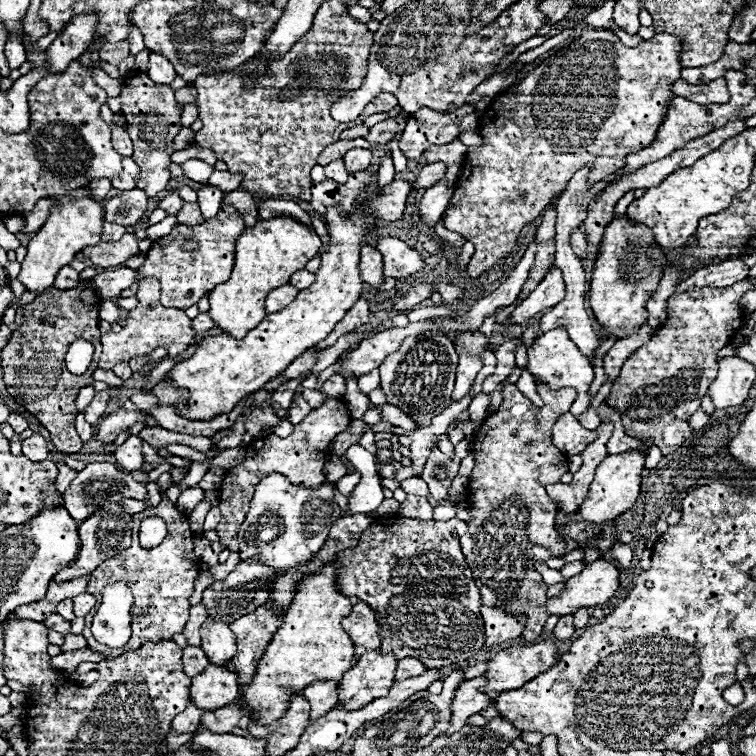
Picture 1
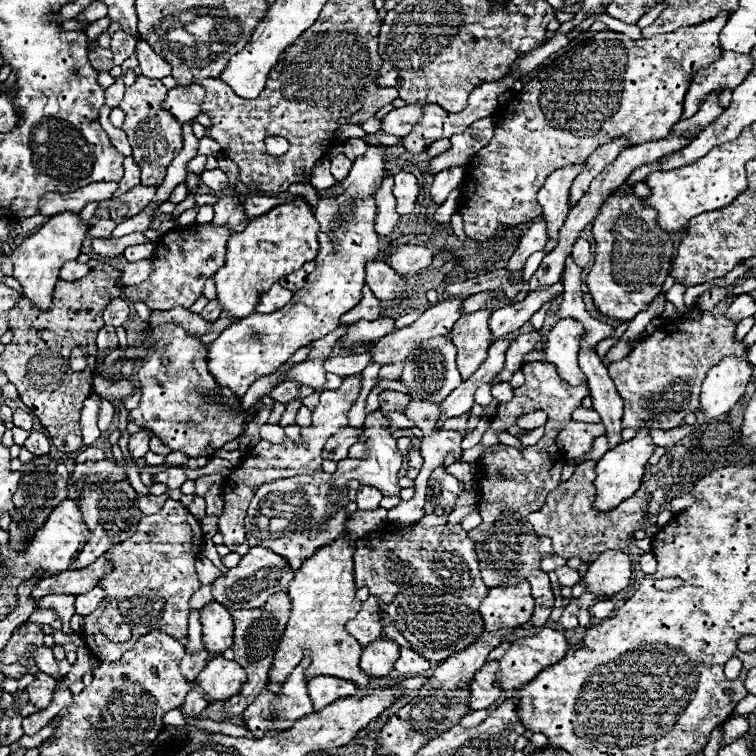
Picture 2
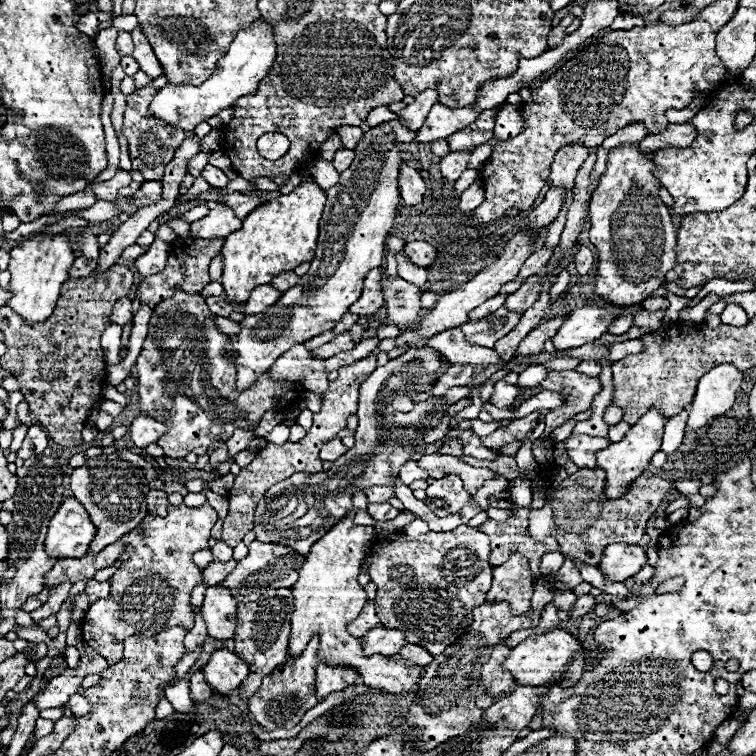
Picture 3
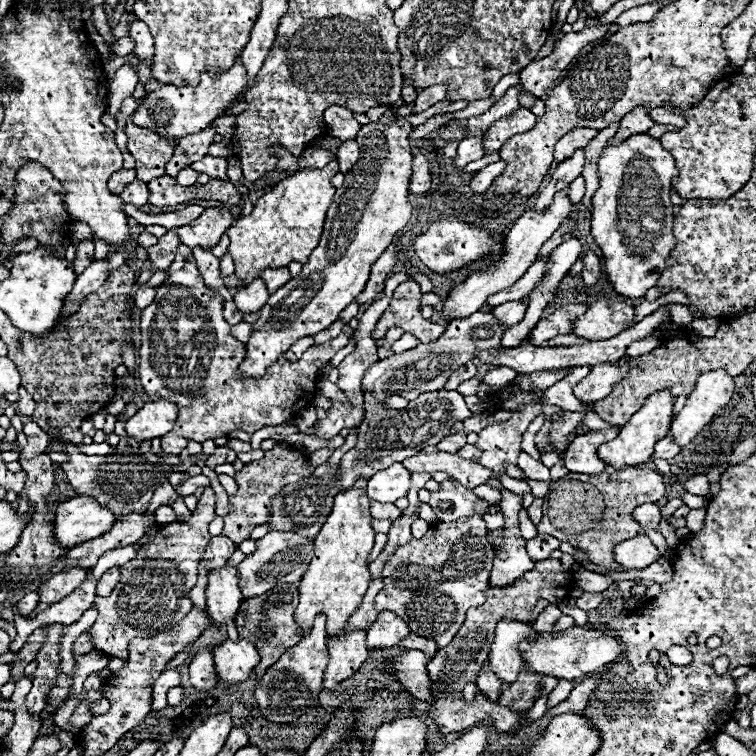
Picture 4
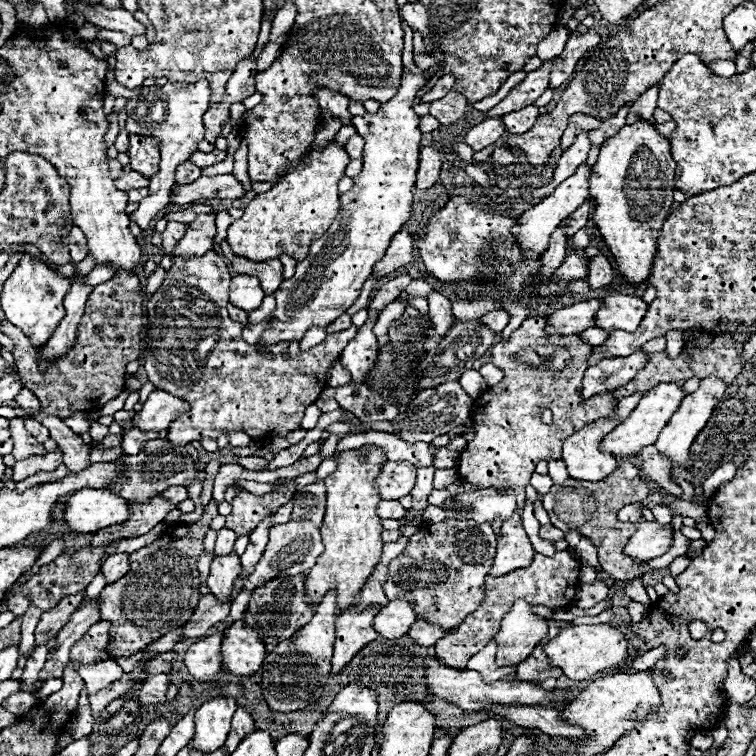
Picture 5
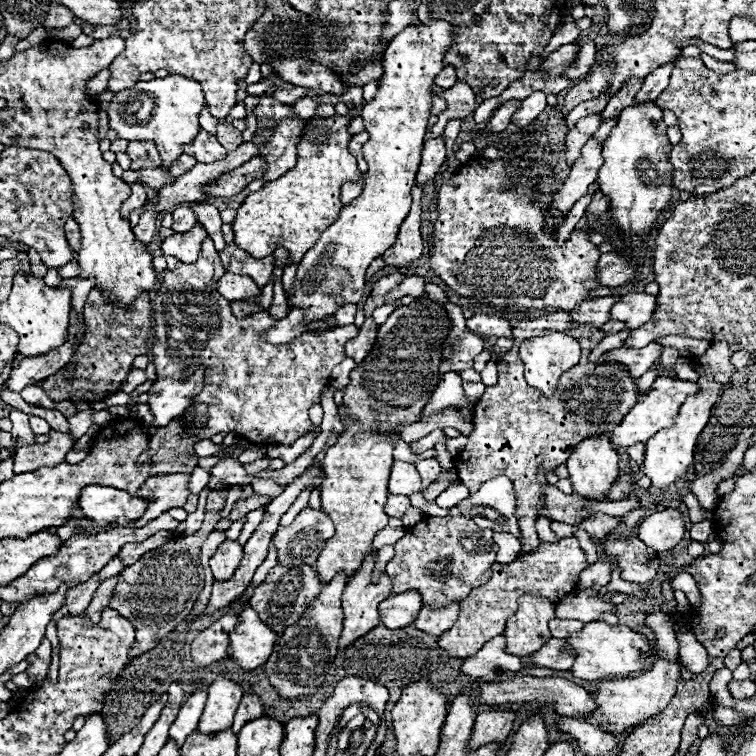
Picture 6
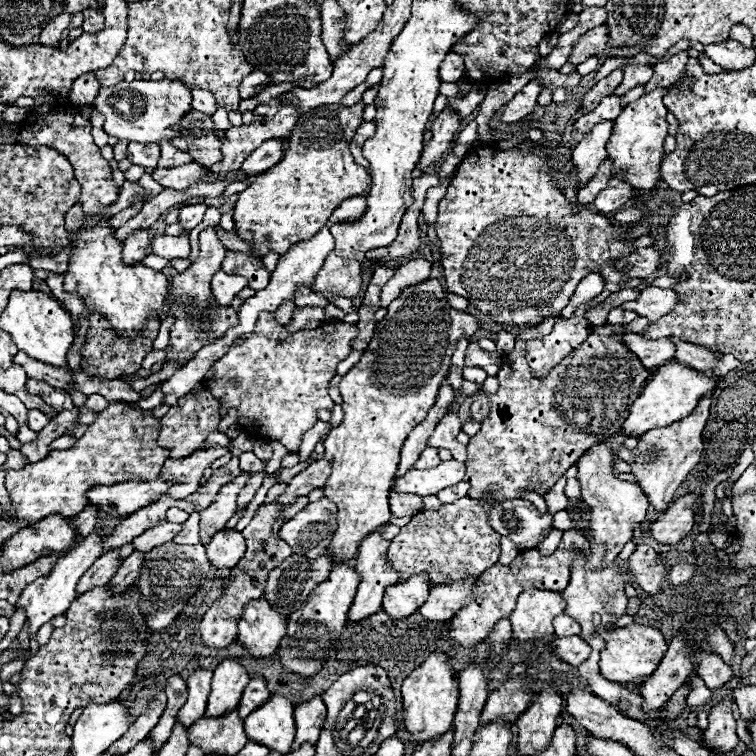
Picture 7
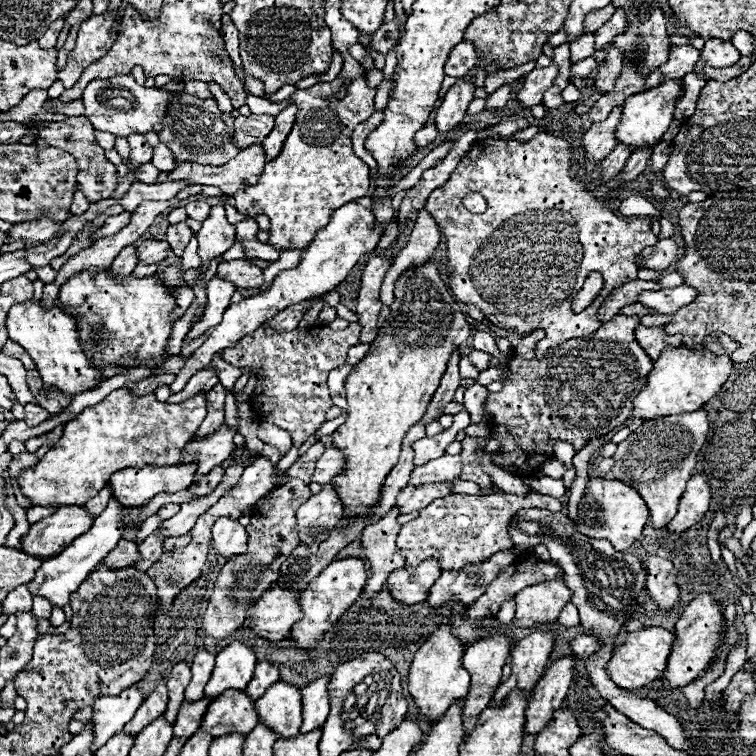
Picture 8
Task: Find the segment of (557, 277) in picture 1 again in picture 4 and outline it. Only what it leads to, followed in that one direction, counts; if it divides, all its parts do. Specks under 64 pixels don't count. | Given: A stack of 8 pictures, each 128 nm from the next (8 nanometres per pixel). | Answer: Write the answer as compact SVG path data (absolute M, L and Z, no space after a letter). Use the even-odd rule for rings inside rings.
M474 312L464 320L452 320L446 326L446 332L440 340L432 344L420 344L402 354L392 354L390 358L378 360L368 368L362 380L362 390L366 400L384 400L388 396L404 396L408 400L416 400L416 396L424 392L434 392L436 388L444 388L448 376L460 368L464 362L472 360L476 352L488 348L500 348L500 338L508 328L504 328L492 312Z

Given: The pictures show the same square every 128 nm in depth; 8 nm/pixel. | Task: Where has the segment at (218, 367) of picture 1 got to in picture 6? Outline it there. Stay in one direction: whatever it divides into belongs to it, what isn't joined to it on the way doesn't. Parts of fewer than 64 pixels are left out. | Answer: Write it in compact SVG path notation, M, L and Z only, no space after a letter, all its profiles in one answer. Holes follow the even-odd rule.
M428 20L426 24L420 24L416 28L408 26L394 36L394 40L388 44L384 52L384 76L380 80L376 98L370 104L366 104L360 112L364 120L364 130L368 130L370 134L370 140L362 148L364 160L368 162L368 172L362 176L364 180L362 194L356 198L356 202L342 208L340 218L332 226L328 226L322 232L316 246L304 254L304 258L298 262L294 290L286 292L288 306L304 310L304 320L308 322L334 316L340 306L356 304L362 298L364 286L366 286L366 268L370 266L372 260L382 256L394 244L398 228L408 216L410 204L412 204L410 192L414 188L414 178L420 166L420 152L422 152L424 134L430 118L432 86L440 68L444 68L442 60L446 50L454 44L452 28L454 28L452 24L442 20Z

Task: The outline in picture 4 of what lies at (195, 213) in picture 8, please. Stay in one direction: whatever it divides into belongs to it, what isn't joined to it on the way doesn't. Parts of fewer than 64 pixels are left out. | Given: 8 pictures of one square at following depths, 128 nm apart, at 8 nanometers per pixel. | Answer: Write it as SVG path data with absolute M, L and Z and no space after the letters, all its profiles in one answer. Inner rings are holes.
M168 230L162 238L158 238L158 242L148 250L148 260L152 262L154 270L168 270L168 264L172 264L176 250L178 250L180 238L174 234L174 230Z

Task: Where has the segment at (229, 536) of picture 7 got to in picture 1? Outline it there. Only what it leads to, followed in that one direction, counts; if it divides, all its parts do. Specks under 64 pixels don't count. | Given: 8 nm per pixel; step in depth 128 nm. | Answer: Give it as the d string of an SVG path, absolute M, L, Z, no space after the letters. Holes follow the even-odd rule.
M208 618L202 628L202 650L206 652L206 658L214 664L228 664L236 652L236 638L230 632L230 628L224 622L218 622L214 618Z

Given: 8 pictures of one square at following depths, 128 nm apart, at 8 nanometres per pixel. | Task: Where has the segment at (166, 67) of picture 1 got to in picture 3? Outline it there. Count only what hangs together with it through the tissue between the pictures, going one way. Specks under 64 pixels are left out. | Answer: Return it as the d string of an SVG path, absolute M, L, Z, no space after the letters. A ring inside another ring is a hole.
M140 28L132 30L132 40L134 40L134 58L136 62L140 64L140 70L146 72L150 78L158 78L158 76L164 76L162 72L162 66L156 58L156 54L152 52L152 46L148 42L148 38L140 32Z

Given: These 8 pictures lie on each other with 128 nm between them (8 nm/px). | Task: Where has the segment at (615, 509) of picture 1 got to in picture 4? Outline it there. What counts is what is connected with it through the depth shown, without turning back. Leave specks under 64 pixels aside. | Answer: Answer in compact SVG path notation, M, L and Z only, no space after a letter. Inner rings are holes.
M654 392L652 396L648 396L644 408L640 408L628 420L626 426L622 426L620 434L614 440L610 440L598 448L600 460L604 460L612 468L628 468L628 466L646 464L654 454L656 442L660 442L668 434L668 426L670 426L670 418L672 418L672 406L674 406L674 398L670 392Z

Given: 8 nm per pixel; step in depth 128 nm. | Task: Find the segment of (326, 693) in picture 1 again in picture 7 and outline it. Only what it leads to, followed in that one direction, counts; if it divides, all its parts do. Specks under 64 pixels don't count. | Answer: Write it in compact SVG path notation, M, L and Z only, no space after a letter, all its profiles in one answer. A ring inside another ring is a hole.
M380 530L368 534L358 548L356 572L360 572L360 584L354 602L348 610L348 624L356 624L382 606L382 596L388 586L398 582L398 574L388 566L386 558L388 542L382 540Z

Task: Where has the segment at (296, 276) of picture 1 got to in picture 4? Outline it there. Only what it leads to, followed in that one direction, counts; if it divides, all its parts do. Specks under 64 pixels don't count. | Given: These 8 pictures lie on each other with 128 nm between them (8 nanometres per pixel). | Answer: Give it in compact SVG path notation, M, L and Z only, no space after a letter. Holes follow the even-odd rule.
M268 268L268 270L264 270L264 272L260 274L260 278L266 282L270 294L276 292L278 288L282 288L288 280L292 280L288 268Z

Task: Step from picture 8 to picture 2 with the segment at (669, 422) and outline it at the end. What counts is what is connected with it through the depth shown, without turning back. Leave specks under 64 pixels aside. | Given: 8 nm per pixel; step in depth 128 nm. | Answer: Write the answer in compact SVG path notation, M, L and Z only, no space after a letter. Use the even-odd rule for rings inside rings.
M724 356L720 364L710 368L700 394L700 406L706 410L706 418L726 414L742 398L750 376L750 362L738 356Z

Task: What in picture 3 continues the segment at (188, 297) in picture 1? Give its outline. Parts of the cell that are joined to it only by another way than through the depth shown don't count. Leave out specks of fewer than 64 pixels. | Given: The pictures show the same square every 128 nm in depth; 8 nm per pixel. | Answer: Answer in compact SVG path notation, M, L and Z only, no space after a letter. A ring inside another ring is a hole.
M192 240L192 244L186 244L180 254L176 254L172 250L168 256L166 268L154 276L144 278L138 286L138 290L134 292L134 298L138 298L142 304L146 304L150 308L156 308L156 304L160 304L160 300L172 298L176 290L184 290L190 296L198 294L210 282L208 266L210 266L212 258L216 258L222 252L222 246L224 246L224 240Z

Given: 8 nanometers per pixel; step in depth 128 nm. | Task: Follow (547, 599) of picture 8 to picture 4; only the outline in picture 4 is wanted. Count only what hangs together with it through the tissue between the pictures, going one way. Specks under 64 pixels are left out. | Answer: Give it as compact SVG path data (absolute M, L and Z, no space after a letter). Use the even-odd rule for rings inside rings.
M502 620L496 626L496 638L492 644L492 656L488 656L490 670L504 682L512 684L516 680L520 668L524 668L522 656L518 652L518 644L526 638L536 638L538 634L532 630L530 624Z

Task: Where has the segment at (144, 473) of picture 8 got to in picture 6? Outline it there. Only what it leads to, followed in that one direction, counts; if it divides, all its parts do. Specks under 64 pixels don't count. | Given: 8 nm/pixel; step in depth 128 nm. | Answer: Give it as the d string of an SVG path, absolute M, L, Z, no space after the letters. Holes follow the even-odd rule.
M112 486L82 488L82 494L78 498L82 516L96 522L98 526L128 524L144 514L146 504L146 500Z

